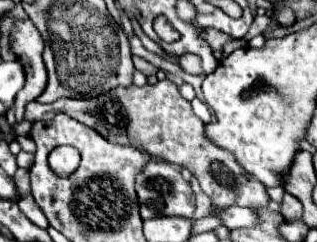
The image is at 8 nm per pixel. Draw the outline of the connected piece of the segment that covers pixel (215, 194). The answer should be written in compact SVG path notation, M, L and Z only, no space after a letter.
M161 80L155 86L147 84L143 88L135 84L127 88L115 88L107 94L101 94L99 98L87 100L65 98L51 104L41 104L35 100L25 106L23 118L29 122L51 120L51 116L59 112L65 112L71 118L95 128L111 142L143 148L145 152L163 158L169 164L189 168L191 174L197 176L201 190L221 210L233 204L249 208L269 206L271 198L267 188L259 180L255 180L255 176L243 172L243 168L235 164L235 158L229 152L223 152L203 136L203 122L193 114L191 104L181 98L179 88L171 80Z

